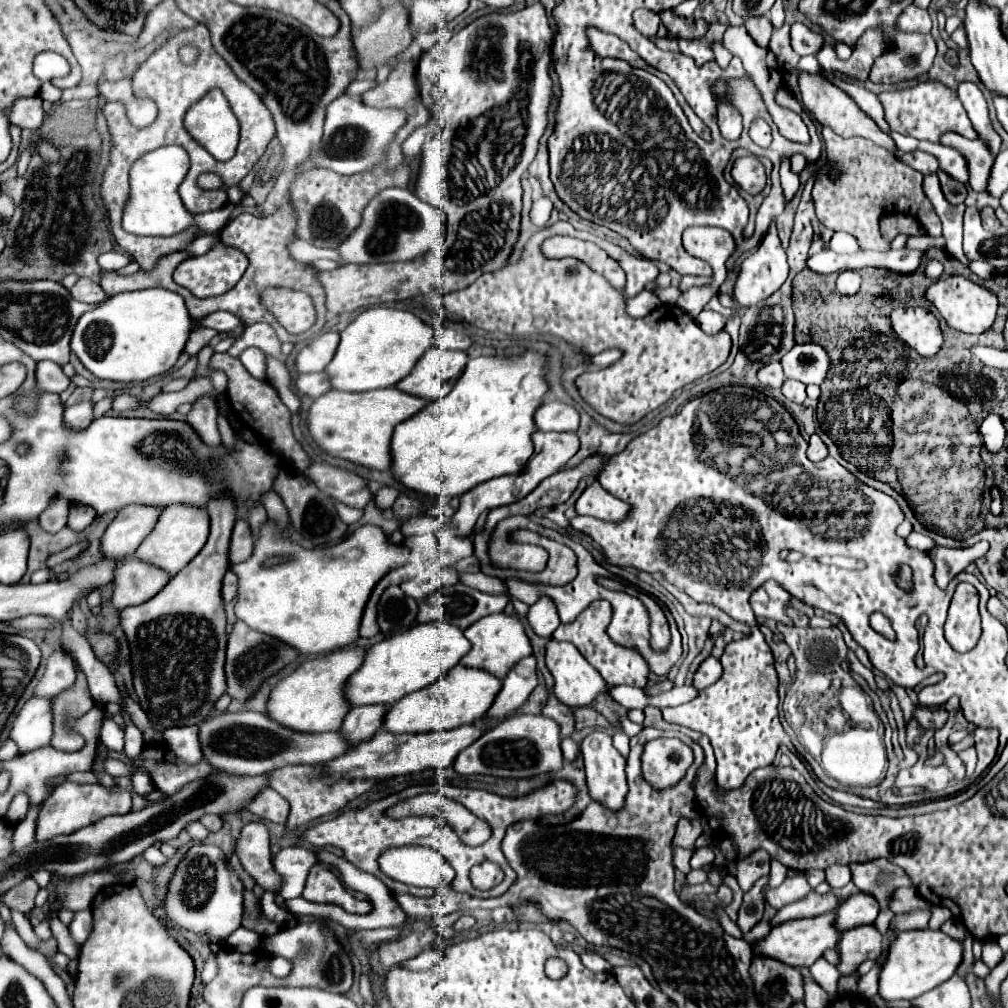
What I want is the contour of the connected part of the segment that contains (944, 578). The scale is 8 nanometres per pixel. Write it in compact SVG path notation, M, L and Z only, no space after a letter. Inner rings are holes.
M980 541L971 547L964 549L950 549L950 547L934 547L930 549L930 557L934 559L936 565L936 585L938 587L946 587L950 583L950 579L964 571L969 563L986 553L986 547L989 547L986 541Z

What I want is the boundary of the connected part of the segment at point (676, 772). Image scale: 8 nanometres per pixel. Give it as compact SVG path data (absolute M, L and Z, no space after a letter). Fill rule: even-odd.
M654 739L644 747L642 775L656 787L666 789L676 785L692 763L692 749L680 739Z

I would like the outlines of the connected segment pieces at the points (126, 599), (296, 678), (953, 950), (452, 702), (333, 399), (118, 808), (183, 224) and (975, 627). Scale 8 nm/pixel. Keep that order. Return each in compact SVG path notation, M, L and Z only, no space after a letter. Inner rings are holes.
M130 557L118 565L118 571L114 571L112 607L120 611L130 605L140 605L154 597L168 579L170 575L166 571Z
M352 647L346 651L334 651L312 661L304 661L296 671L282 677L270 691L266 703L266 715L292 731L306 731L306 733L326 733L338 731L342 725L344 715L348 713L350 705L342 695L342 687L346 685L352 671L356 671L362 663L364 649Z
M920 929L920 931L900 931L888 945L888 953L884 963L880 965L878 975L878 995L884 1001L900 1001L914 999L936 985L948 981L962 961L962 943L954 941L942 931Z
M452 667L442 679L434 681L430 687L406 695L394 703L388 713L384 715L382 729L388 733L430 733L430 731L448 731L462 725L474 723L480 719L492 705L494 697L498 695L502 681L482 669L468 669L468 667Z
M396 387L364 393L328 391L322 397L314 399L306 417L306 425L310 437L326 453L350 461L354 465L384 471L390 469L390 437L394 427L412 417L414 413L418 413L424 405L424 399L402 393Z
M64 781L60 783L52 795L44 801L42 811L38 813L38 823L36 823L36 839L38 841L46 841L54 835L62 835L62 833L74 833L90 823L96 823L98 819L106 817L106 815L122 815L128 813L132 805L132 795L128 789L122 787L104 787L100 783L94 785L80 785L80 783L70 783Z
M170 145L170 147L162 147L158 151L146 153L142 155L132 171L130 171L130 201L124 209L124 217L122 217L122 227L128 233L134 235L154 235L154 237L172 237L178 233L188 231L190 227L198 227L200 233L220 233L220 229L228 223L234 203L226 203L226 207L210 211L208 215L196 215L190 213L180 197L178 197L178 185L182 183L182 179L186 177L190 167L190 159L186 155L186 151L182 151L182 147L178 145Z
M960 583L952 597L954 617L950 615L944 625L946 641L960 653L970 651L982 633L978 613L978 591L970 583Z

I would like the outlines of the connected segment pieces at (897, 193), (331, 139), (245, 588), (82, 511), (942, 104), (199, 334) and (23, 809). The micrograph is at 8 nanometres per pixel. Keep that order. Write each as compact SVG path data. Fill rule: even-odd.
M822 127L826 163L820 171L814 173L812 199L816 217L832 231L846 231L860 239L864 249L872 251L890 251L890 243L882 239L878 231L878 221L884 213L902 213L918 221L918 225L930 235L940 237L942 225L930 203L930 199L922 191L922 173L914 171L906 163L898 161L890 151L878 147L876 143L864 137L844 139ZM834 171L834 175L830 175Z
M344 93L326 107L322 143L320 147L314 147L314 155L310 155L310 159L316 167L332 169L342 175L374 169L384 159L386 147L394 139L394 133L404 123L406 123L406 113L402 111L372 109L372 107L366 107L360 99Z
M266 521L252 557L232 567L238 575L236 617L254 631L290 643L298 653L328 653L360 637L360 619L374 585L408 561L410 549L392 545L384 531L374 525L358 527L334 547L304 549L282 539L272 523ZM268 557L288 557L288 561L276 567L264 567Z
M72 505L68 513L68 527L74 531L86 529L96 517L94 507L82 507L82 505Z
M920 83L916 87L902 89L902 91L884 91L878 97L884 105L886 121L892 127L892 131L910 135L914 139L924 139L924 141L938 141L942 131L954 131L966 139L978 137L978 133L974 133L974 127L970 127L968 115L964 111L956 90L942 83Z
M194 329L194 331L190 333L190 339L188 339L184 351L186 351L188 355L198 355L198 351L200 351L204 345L208 345L216 335L218 335L218 331L214 331L214 329Z
M18 793L12 799L12 805L10 805L8 813L6 813L6 819L10 823L18 823L18 821L22 821L26 817L26 813L28 813L28 795L26 793Z

